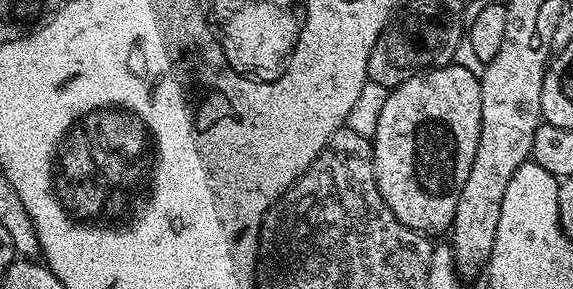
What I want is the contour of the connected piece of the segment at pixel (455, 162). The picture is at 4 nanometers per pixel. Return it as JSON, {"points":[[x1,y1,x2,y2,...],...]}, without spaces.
{"points":[[435,66,392,87,371,139,375,180,387,208,407,228,434,236,453,225,463,184,471,176,481,127,481,79,466,68]]}

